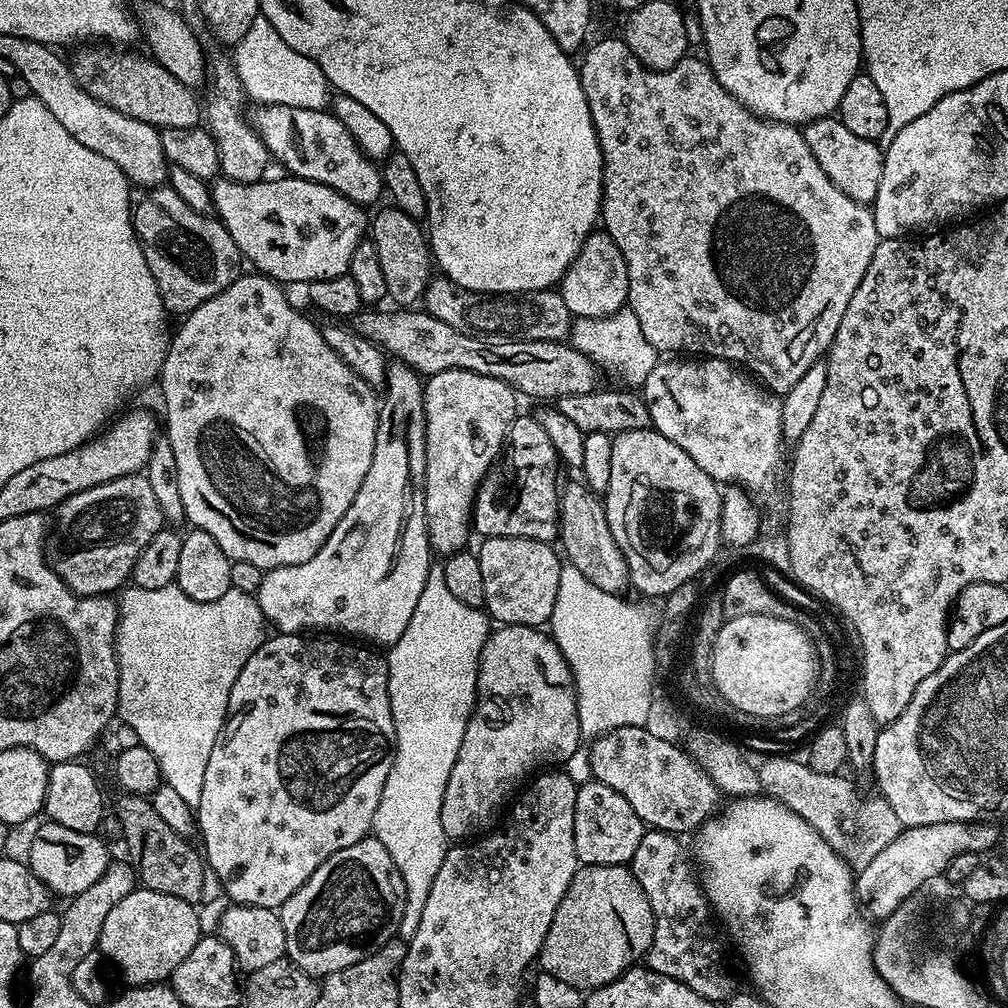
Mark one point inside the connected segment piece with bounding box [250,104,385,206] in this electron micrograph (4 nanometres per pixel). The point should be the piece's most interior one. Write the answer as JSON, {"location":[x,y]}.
{"location":[311,142]}

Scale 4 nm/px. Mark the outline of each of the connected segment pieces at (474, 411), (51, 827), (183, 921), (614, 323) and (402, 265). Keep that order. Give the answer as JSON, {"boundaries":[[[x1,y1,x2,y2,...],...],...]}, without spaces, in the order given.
{"boundaries":[[[442,370,427,377,424,386,424,513,428,519,428,543,433,553,440,555,441,552,441,557,447,558,453,552,463,552,469,547,472,506,484,477,493,471,505,451,508,432,518,415,516,400,516,389,486,374,474,374,470,370]],[[44,822,28,848,26,863,33,874,57,897,77,896,82,894,82,890,94,886,94,882,98,882,98,878,102,878,102,874,108,869,108,848,98,837,99,835,90,832,66,830,66,826]],[[143,886,137,887,136,891,126,894,126,898,122,898,122,902,118,902,118,906,114,906,114,910,110,910,110,915,106,917,106,923,102,926,98,951,113,969,116,967,117,970,124,975,125,985,147,986,149,984,159,984,167,981,169,977,171,977,172,971,186,959,190,954,190,950,194,950,194,946,201,938,202,929,200,929,200,916,195,912,196,910,197,909,193,907,193,905,187,904,182,898,174,898,174,894,158,894,154,890]],[[627,306,612,316,577,319,572,325,570,343,573,348,586,354,586,358,593,360,597,369,617,372,628,386,643,385,658,362,656,348,646,342,646,334,642,334,642,326,638,326,638,314,634,314]],[[389,206,382,209,376,216,373,215,370,226,370,234,372,237,375,249,378,250,378,262,382,269,382,274,385,275,386,288,390,300,394,300,402,308,410,308,419,303,423,299,423,295,427,286,431,282,434,274,432,267,431,247,427,240,427,235,421,226,421,223,410,215,402,212,398,207]]]}

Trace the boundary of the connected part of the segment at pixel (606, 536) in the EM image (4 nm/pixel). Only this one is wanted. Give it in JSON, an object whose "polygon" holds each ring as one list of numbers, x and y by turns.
{"polygon":[[572,480,560,488,558,540,559,543,564,543,563,555,567,563,582,570,582,574,586,574,586,578,590,578,590,582,594,582,598,590,627,593,624,591,629,591,630,588,628,563,622,550,618,550,618,542,614,542,614,534,610,534,610,522,606,522,604,501,587,483,577,480]]}

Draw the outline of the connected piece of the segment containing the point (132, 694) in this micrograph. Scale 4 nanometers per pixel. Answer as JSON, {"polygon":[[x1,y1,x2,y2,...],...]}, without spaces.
{"polygon":[[173,582,162,590,142,590,135,586,125,587,119,593,118,607,120,617,116,627,116,661,118,662,116,711,122,723,130,726,138,734,141,746,150,750,150,754,154,754,160,767,163,783,169,784,181,796,182,802,186,802,188,807,194,810,202,798,202,782,206,782,206,762,210,762,210,750,214,750,214,742,222,730,224,719,228,717,230,690,234,686,238,674,242,674,242,666,246,666,250,654,257,652,266,639,266,631,264,632,266,621,260,609,260,603,256,601,255,596,242,594,242,590,234,590,233,588,214,602,194,602,186,594,182,594,180,587]]}

